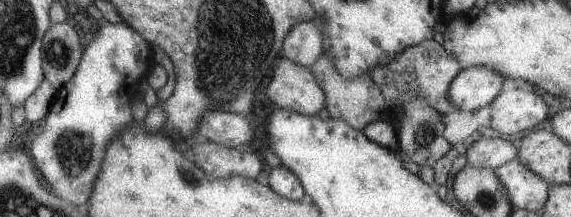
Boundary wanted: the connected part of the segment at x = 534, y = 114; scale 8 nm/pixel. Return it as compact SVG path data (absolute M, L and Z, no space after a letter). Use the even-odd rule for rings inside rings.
M524 89L502 91L489 104L489 127L502 137L530 128L545 119L541 96Z

